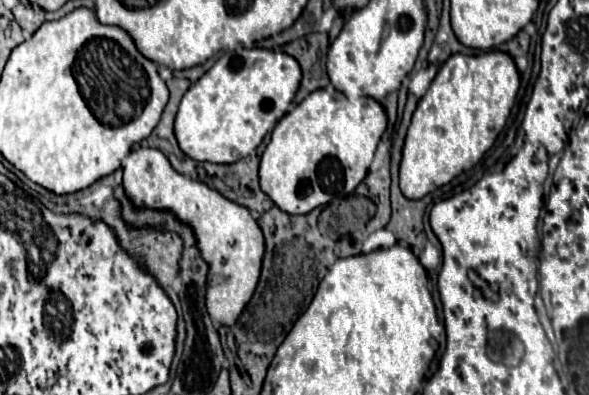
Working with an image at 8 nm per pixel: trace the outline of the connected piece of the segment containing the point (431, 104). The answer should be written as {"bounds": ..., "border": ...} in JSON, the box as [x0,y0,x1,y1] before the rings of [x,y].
{"bounds":[399,50,519,200],"border":[[[499,50],[477,56],[453,54],[439,68],[411,118],[399,167],[403,196],[421,200],[461,172],[471,170],[503,130],[517,90],[519,72],[509,54]]]}

